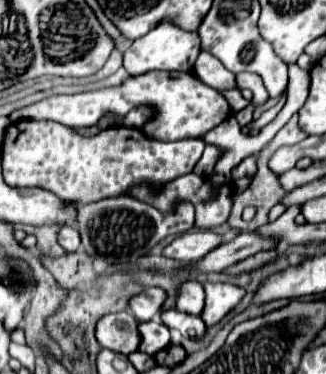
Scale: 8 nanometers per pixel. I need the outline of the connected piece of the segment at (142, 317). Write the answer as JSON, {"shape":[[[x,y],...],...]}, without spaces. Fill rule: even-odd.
{"shape":[[[145,288],[129,300],[129,310],[139,322],[151,320],[163,306],[165,292],[161,288]]]}

